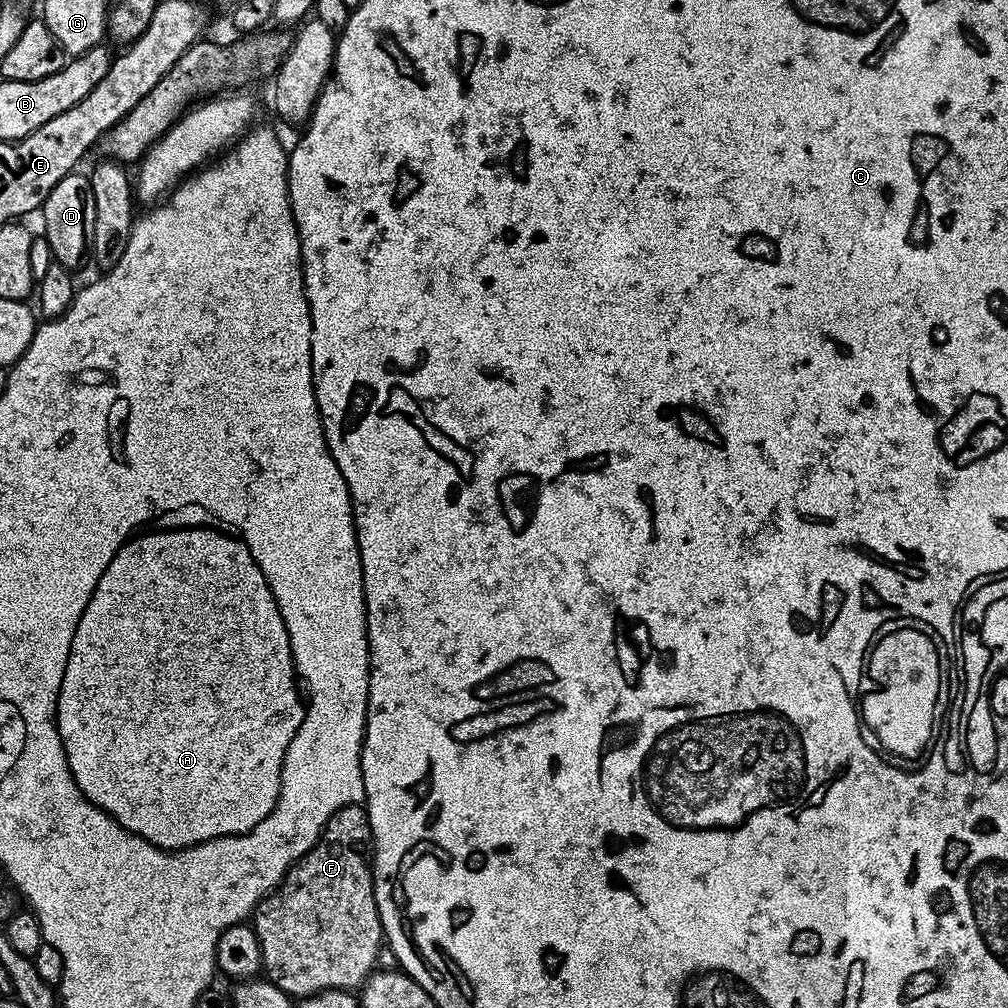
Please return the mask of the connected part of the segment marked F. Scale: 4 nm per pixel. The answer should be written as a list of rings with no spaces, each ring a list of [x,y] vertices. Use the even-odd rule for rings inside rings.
[[[347,804],[344,808],[340,808],[326,822],[326,826],[320,832],[320,837],[315,846],[311,848],[302,857],[292,865],[292,869],[286,873],[284,880],[280,883],[280,887],[270,896],[265,896],[257,906],[254,915],[251,917],[251,927],[256,930],[256,937],[260,943],[262,950],[263,975],[270,983],[276,984],[278,990],[282,990],[287,996],[293,998],[305,998],[314,996],[321,991],[330,991],[332,988],[356,990],[363,985],[364,981],[372,975],[377,967],[376,955],[380,952],[380,944],[382,948],[382,929],[380,927],[380,915],[378,914],[378,906],[376,905],[376,887],[372,885],[372,865],[370,863],[370,845],[372,842],[372,831],[370,830],[370,822],[368,821],[367,807],[360,804]]]

